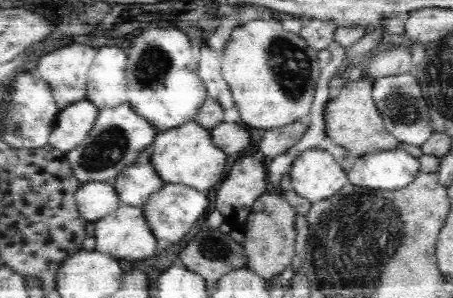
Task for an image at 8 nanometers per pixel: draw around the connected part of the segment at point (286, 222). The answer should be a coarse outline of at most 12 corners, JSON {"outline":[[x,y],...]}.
{"outline":[[282,193],[254,201],[243,242],[269,280],[295,256],[296,209]]}

